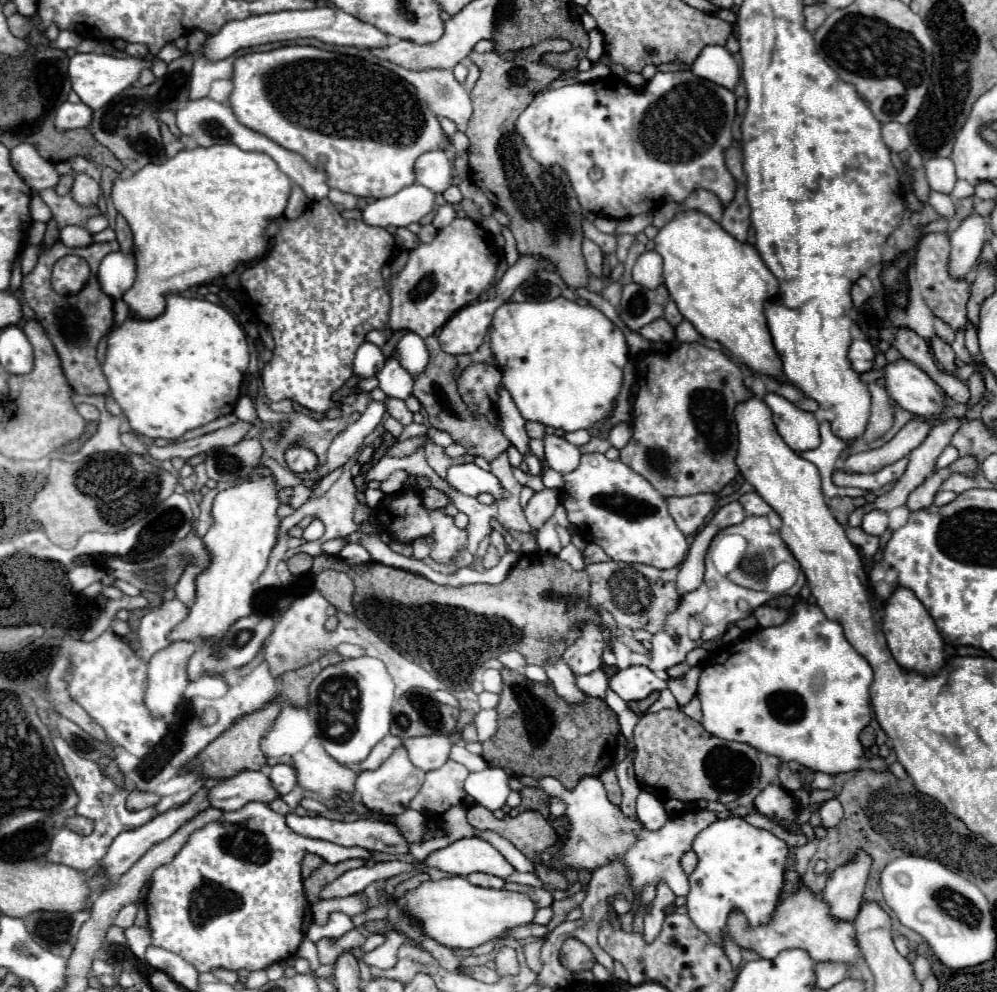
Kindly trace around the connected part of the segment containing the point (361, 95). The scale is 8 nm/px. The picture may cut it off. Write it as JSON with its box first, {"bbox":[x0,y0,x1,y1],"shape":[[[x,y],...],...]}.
{"bbox":[230,45,450,197],"shape":[[[288,45],[266,53],[252,51],[236,57],[232,83],[230,107],[244,127],[302,155],[308,163],[328,173],[332,189],[356,197],[390,197],[398,193],[398,189],[412,185],[416,181],[416,159],[428,151],[446,151],[450,143],[436,115],[426,107],[426,103],[418,101],[414,87],[392,71],[360,57],[300,45]]]}

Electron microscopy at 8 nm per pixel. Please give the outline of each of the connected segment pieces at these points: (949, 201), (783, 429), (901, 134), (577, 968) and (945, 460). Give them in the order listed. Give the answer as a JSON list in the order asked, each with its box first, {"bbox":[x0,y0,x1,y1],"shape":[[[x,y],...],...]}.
[{"bbox":[928,191,954,219],"shape":[[[930,191],[928,203],[938,211],[938,215],[942,215],[944,219],[952,219],[954,217],[954,197],[946,195],[946,193],[938,193],[938,191]]]},{"bbox":[762,391,820,453],"shape":[[[770,391],[764,395],[762,401],[770,407],[776,431],[792,451],[802,453],[818,447],[820,431],[814,413],[802,411],[782,395]]]},{"bbox":[882,123,910,153],"shape":[[[884,123],[882,125],[882,141],[886,143],[886,147],[894,153],[900,153],[904,151],[908,145],[910,145],[910,135],[908,135],[908,129],[906,125],[902,123]]]},{"bbox":[560,939,596,973],"shape":[[[566,939],[564,941],[562,951],[560,951],[560,961],[572,973],[588,971],[596,963],[590,947],[586,943],[582,943],[580,939]]]},{"bbox":[936,447,958,469],"shape":[[[946,447],[944,449],[944,453],[938,457],[938,461],[936,461],[936,469],[942,469],[942,467],[948,467],[950,463],[954,463],[958,459],[958,449],[956,447]]]}]

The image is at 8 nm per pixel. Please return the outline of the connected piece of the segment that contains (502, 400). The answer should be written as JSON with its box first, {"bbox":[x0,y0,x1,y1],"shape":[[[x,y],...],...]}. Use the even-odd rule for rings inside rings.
{"bbox":[498,385,530,453],"shape":[[[500,385],[498,389],[498,413],[500,413],[500,423],[502,423],[502,433],[510,439],[512,445],[518,447],[520,453],[528,453],[530,447],[528,447],[528,441],[530,437],[526,435],[526,429],[524,429],[524,417],[520,415],[518,407],[514,405],[510,393],[506,391],[504,385]]]}

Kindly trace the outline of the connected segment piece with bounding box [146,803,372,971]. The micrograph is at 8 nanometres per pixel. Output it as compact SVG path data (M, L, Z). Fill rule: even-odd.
M248 803L242 809L224 813L218 821L196 829L176 857L152 873L150 891L146 895L152 945L180 955L198 971L216 967L256 971L296 955L308 925L312 923L312 909L304 897L300 875L304 853L316 853L332 863L354 857L368 859L372 855L372 851L362 847L342 847L330 841L302 839L302 835L294 835L294 831L286 827L284 815L272 811L264 803Z

